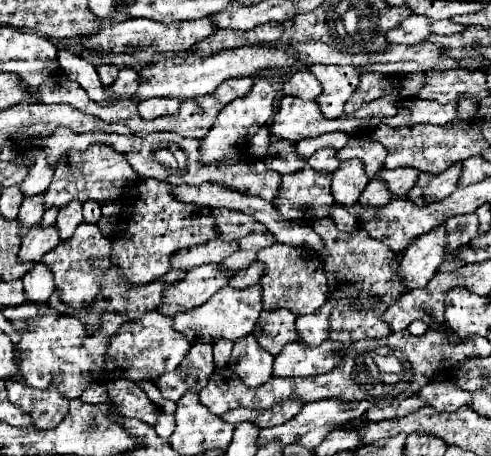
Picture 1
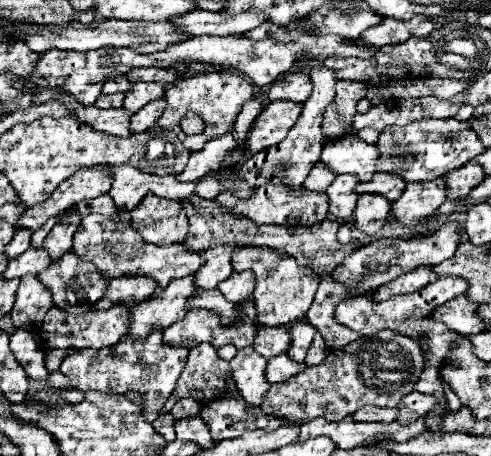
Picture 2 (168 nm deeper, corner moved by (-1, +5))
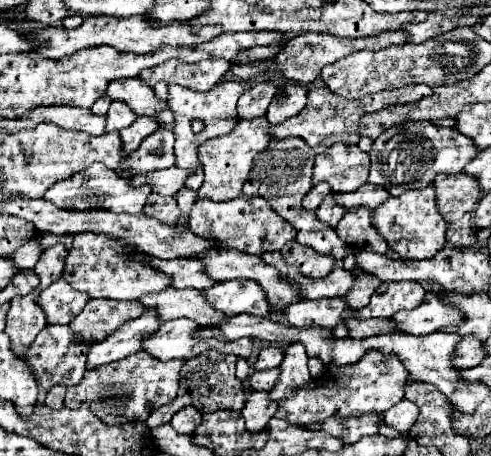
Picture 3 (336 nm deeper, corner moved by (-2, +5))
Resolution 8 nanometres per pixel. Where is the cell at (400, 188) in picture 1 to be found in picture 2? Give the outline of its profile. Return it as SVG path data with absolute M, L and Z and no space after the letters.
M375 173L369 183L357 183L357 195L363 193L377 193L389 201L397 201L403 193L405 181L401 177L391 177L389 173Z

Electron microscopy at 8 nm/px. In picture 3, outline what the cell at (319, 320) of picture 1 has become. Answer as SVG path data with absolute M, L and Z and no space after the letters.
M292 343L286 347L286 355L280 365L282 373L280 373L278 385L274 385L274 389L270 391L270 397L274 397L274 401L280 401L288 393L292 393L298 385L304 385L306 381L310 381L306 363L308 363L308 355L306 355L306 349L302 349L302 345Z

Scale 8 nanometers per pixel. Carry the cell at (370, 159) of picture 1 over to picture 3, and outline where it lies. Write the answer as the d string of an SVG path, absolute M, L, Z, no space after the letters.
M334 143L316 155L312 181L328 181L332 191L354 191L368 181L370 157L358 145Z

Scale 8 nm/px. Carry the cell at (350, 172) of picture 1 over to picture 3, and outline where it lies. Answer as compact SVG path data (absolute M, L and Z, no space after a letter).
M328 193L328 195L324 197L324 201L320 203L320 207L316 209L318 219L320 219L320 221L326 221L330 227L336 227L338 221L340 221L340 219L344 217L344 213L346 213L346 209L342 209L342 207L334 201L334 195L336 195L336 193Z

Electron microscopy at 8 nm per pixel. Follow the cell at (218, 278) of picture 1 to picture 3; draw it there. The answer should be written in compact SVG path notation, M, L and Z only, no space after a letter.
M154 307L144 309L144 313L132 321L126 321L120 329L110 333L104 341L94 343L88 353L86 369L94 369L98 365L106 365L110 361L118 361L132 353L138 353L144 341L160 327L160 317Z

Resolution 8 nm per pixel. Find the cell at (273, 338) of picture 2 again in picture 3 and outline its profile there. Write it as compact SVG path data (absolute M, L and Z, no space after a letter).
M268 345L260 351L258 355L258 361L252 365L254 369L272 369L272 367L278 367L284 359L284 353L278 345Z

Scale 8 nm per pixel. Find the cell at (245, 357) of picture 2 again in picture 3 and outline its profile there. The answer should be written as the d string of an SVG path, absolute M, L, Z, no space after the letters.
M250 391L248 401L240 413L246 419L246 427L256 433L268 427L268 421L274 417L276 409L278 403L272 401L266 391Z

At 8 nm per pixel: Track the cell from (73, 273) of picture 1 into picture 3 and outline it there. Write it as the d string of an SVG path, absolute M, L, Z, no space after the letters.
M62 277L40 291L38 305L46 311L48 323L70 323L90 301L88 293L78 293Z

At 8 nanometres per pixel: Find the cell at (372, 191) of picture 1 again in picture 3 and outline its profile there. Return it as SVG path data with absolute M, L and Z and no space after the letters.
M368 207L346 211L342 221L336 225L338 237L350 243L352 247L372 251L372 253L386 253L388 243L372 225L372 215L374 215L374 209L368 209Z

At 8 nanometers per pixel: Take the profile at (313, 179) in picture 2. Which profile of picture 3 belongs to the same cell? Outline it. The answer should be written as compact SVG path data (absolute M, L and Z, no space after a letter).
M320 181L320 183L316 183L316 185L308 191L308 195L304 197L302 205L304 205L306 209L310 209L310 211L316 211L318 205L322 203L322 199L324 199L328 193L330 193L330 185L326 185L326 181Z

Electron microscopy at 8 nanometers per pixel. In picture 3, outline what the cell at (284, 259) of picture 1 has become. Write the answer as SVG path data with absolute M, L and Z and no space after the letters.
M226 249L226 251L214 251L214 253L204 253L198 255L202 257L202 261L206 261L206 273L210 275L210 279L214 281L226 281L226 279L234 279L234 277L242 277L242 279L252 279L256 283L262 285L262 289L268 295L270 301L270 309L274 315L282 315L284 309L296 301L300 301L300 293L298 293L298 285L292 281L286 281L278 269L274 269L272 265L264 263L260 255L250 255L250 253L242 253L238 249Z

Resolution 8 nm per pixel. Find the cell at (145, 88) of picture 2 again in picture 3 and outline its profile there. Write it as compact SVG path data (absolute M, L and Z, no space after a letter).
M112 101L108 109L108 121L106 121L106 131L120 131L128 125L134 123L138 115L124 103L124 101Z

